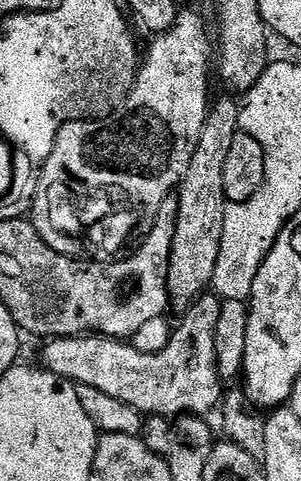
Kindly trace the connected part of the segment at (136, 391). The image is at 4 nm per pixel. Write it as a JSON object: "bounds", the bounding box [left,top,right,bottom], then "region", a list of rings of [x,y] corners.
{"bounds":[43,293,223,419],"region":[[[211,293],[202,294],[193,302],[192,305],[184,312],[184,317],[181,325],[177,325],[173,331],[173,337],[167,343],[167,347],[163,347],[163,351],[159,351],[155,355],[143,355],[143,351],[135,351],[132,344],[126,343],[121,339],[114,339],[111,337],[102,337],[100,335],[82,335],[80,337],[58,337],[50,340],[49,345],[45,349],[45,361],[43,361],[44,368],[49,372],[59,375],[60,377],[66,377],[69,381],[76,383],[77,385],[86,385],[87,387],[95,387],[97,391],[103,391],[103,395],[111,395],[111,399],[119,399],[123,403],[127,403],[131,407],[135,407],[143,415],[153,414],[155,416],[163,416],[168,419],[176,419],[182,415],[201,415],[206,411],[205,405],[209,409],[218,408],[219,401],[213,397],[209,397],[205,401],[205,393],[217,393],[220,394],[223,389],[223,382],[221,376],[217,374],[217,352],[215,351],[215,332],[216,324],[219,323],[219,311],[221,310],[220,298]]]}

